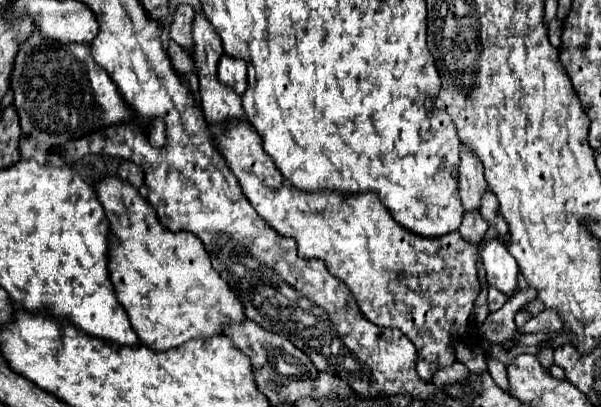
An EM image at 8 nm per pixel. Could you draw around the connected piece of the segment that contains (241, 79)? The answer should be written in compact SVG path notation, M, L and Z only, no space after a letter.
M223 54L217 66L217 80L233 88L237 94L243 94L247 88L247 64L243 60Z

